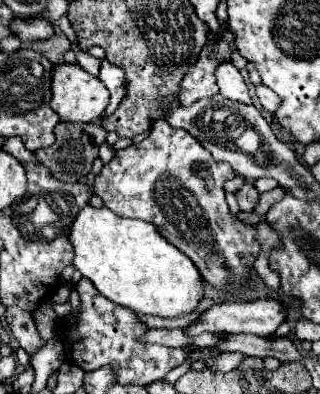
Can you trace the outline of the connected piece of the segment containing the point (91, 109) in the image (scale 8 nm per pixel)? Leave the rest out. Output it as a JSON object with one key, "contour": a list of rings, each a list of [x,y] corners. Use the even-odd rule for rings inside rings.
{"contour":[[[62,64],[62,66],[54,66],[54,76],[52,76],[52,100],[50,100],[50,108],[64,120],[64,122],[80,122],[80,124],[88,124],[98,120],[110,100],[110,92],[108,88],[94,76],[90,76],[88,72],[84,72],[80,66],[74,64]]]}

